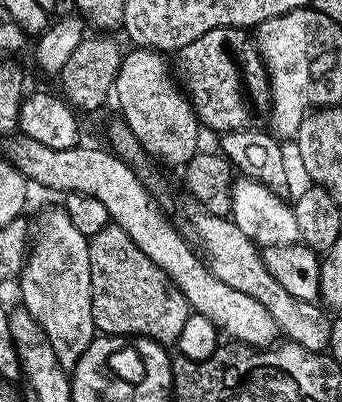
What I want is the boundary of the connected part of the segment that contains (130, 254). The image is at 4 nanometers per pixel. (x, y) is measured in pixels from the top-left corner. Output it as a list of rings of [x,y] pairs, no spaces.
[[[108,225],[89,239],[91,256],[91,316],[102,335],[120,334],[150,338],[166,348],[172,347],[190,316],[189,302],[175,284],[135,245],[123,228]]]

